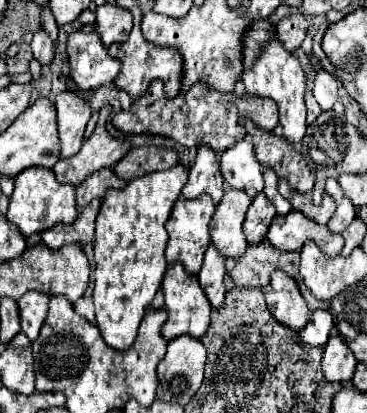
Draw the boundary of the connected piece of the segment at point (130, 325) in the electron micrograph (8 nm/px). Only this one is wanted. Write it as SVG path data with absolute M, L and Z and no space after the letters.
M177 164L163 172L151 172L131 180L123 190L109 188L95 222L95 318L105 342L115 350L127 350L135 338L143 314L167 270L165 222L187 182L187 168Z

